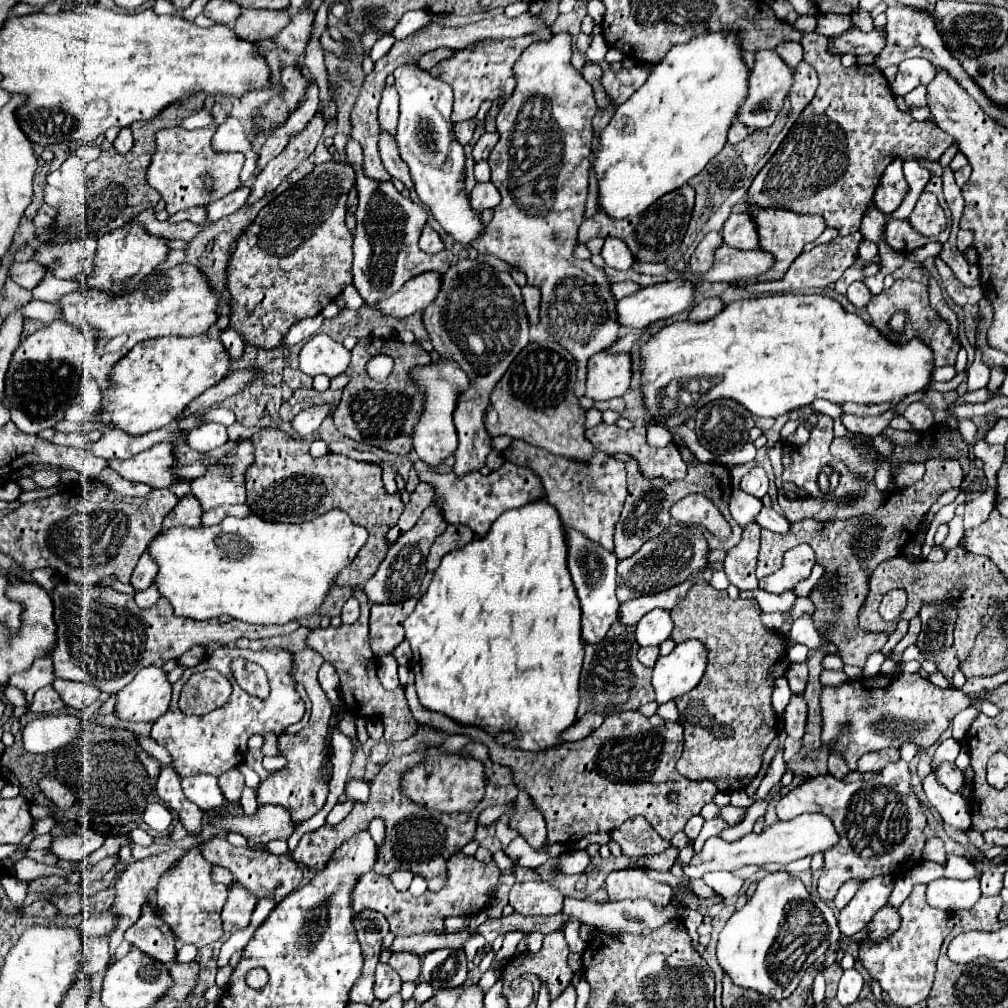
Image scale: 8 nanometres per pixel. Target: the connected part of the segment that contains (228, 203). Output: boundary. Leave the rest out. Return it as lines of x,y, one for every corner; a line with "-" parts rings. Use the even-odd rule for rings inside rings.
242,185
236,191
232,191
230,195
226,195
222,199
210,203
206,207
206,223
214,223
214,221
218,221
218,219
222,219
226,215
236,213
244,205
246,199
248,199
248,187

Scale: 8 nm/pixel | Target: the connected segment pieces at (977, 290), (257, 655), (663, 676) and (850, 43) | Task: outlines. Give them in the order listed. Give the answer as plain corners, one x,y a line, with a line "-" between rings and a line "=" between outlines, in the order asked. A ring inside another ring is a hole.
936,257
936,269
938,269
938,273
940,273
940,283
942,283
942,287
948,291
950,299
952,299
956,305
964,307
966,303
978,303
978,301
982,299
982,295
984,295
982,287
966,287
966,285
962,285
962,283
954,277
954,273
950,271
950,267
948,267
940,257
=
218,647
214,649
200,665
194,669
186,669
184,675
172,685
172,701
170,709
152,725
150,737
164,745
170,755
174,757
174,767
180,777
190,777
196,773
210,773
210,775
222,775
228,769
238,767
244,763
246,753
248,753
248,739
252,735
264,735
264,733
274,733
280,735
288,725
298,723
304,717
304,701
294,689
294,679
290,677
292,671
292,657
284,649
272,649
272,651
250,651
250,649
230,649
230,647
-
234,657
244,657
248,661
254,661
264,667
270,683
270,695
266,699
258,699
248,695
246,691
240,689
236,679
232,677
230,663
-
202,669
218,669
220,673
226,673
226,677
232,683
232,695
230,701
218,709
214,709
208,715
202,717
188,717
178,709
178,695
180,687
184,685
184,679
188,679
192,673
202,671
=
698,641
678,643
670,655
658,657
652,669
652,687
656,701
666,703
692,691
706,667
706,647
=
854,27
852,31
846,31
840,37
832,37
828,51
838,53
838,55
844,55
844,53
878,55
884,47
884,41
886,41
886,33
882,29
874,29
870,33
864,33
864,31

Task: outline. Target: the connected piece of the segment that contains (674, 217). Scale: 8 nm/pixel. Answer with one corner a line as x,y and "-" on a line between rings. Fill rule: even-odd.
684,185
678,191
672,191
664,197
660,197
652,207
646,209
646,213
642,213
638,217
624,219
624,221
610,219
604,211
598,209
592,219
586,219
580,225
578,243
586,243
592,237
602,237
602,239
616,237
628,245
628,249
632,251
636,261
664,263
666,257
672,255
680,247
686,227
688,227
688,221
690,221
690,215
692,215
692,209
694,209
694,189
690,185

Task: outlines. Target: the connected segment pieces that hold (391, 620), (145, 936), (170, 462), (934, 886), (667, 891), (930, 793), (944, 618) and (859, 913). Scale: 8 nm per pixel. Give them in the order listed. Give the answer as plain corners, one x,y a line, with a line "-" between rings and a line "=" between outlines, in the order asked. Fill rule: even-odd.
416,599
402,603
374,603
370,607
370,645
376,657
390,655
404,639
404,619
414,611
=
146,905
138,923
126,931
126,941
152,959
158,959
160,963
174,961
176,937
170,927
156,915
156,909
152,905
=
158,443
126,461
108,461
108,465
122,475
128,481
138,481
146,483
152,489
166,489
170,487
176,479
172,473
174,469
174,445
172,443
=
936,879
928,885
928,903
938,909
958,911
970,909
980,899
980,883
978,879
962,881
958,879
=
642,869
612,871
606,879
606,891
612,901
644,897
658,907
664,907
672,901
672,889
668,885
648,879
=
926,775
922,779
922,787
924,787
924,793
926,793
930,805
934,805
938,809
944,823
954,825
958,829
970,827
970,805
968,805
968,801
964,801
962,795
954,795
950,791
946,791
946,787
942,787
938,783
936,775
=
930,603
922,607
922,631
916,641
924,657
934,661
948,681
952,681
952,673
960,665
952,643
956,617
958,615
954,615
954,607
942,607
942,603
=
872,877
868,879
868,885
860,885
848,907
840,911
838,925
842,935
852,937
858,931
864,929
864,925
870,923
870,917
874,917
876,911
886,905
890,893
894,889
894,877

